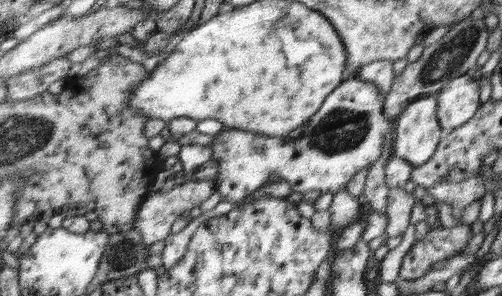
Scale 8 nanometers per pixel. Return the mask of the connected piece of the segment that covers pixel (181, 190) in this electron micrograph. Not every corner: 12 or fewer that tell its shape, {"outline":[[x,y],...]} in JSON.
{"outline":[[213,179],[149,194],[136,227],[143,243],[163,241],[185,211],[207,201]]}

